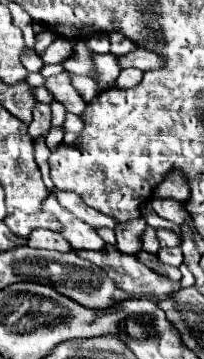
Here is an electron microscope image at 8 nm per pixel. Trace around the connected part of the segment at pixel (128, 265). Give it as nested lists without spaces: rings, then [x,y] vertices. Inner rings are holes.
[[[112,245],[106,247],[106,255],[98,251],[76,251],[76,253],[82,259],[88,259],[98,267],[102,267],[114,281],[114,285],[128,295],[128,299],[148,299],[158,303],[170,299],[170,295],[180,291],[180,283],[150,271],[134,255],[124,255],[116,251]]]

